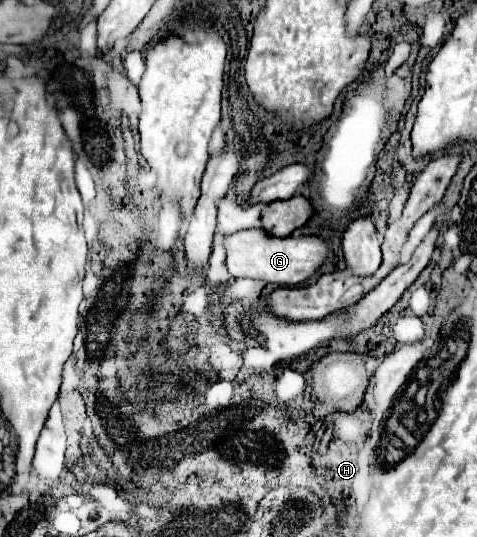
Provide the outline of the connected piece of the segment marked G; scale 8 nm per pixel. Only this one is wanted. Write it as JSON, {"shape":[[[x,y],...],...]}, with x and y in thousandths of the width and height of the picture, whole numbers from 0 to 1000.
{"shape":[[[551,425],[505,428],[472,443],[476,466],[476,499],[484,514],[539,518],[556,525],[572,525],[585,533],[623,533],[652,514],[690,484],[694,466],[690,454],[673,439],[602,439],[581,443]]]}

